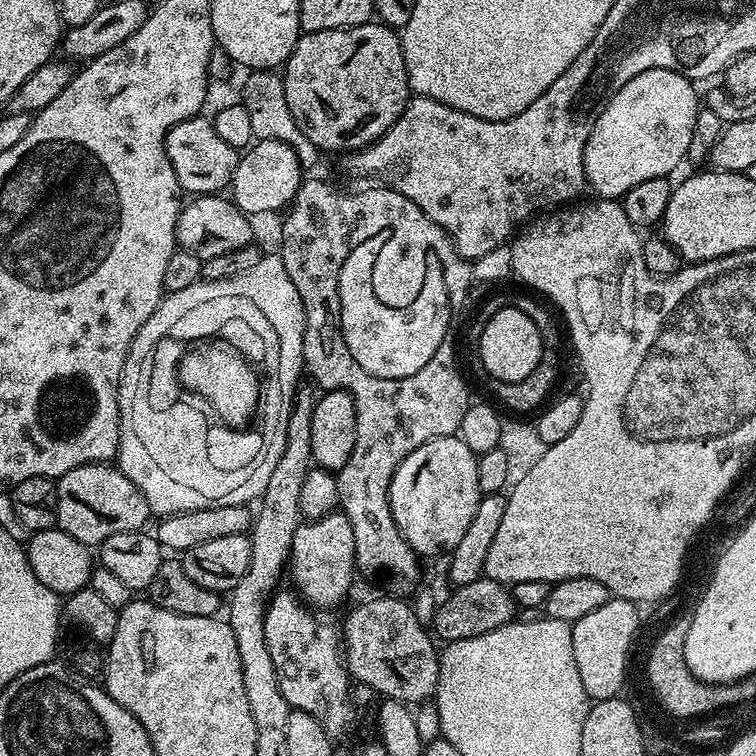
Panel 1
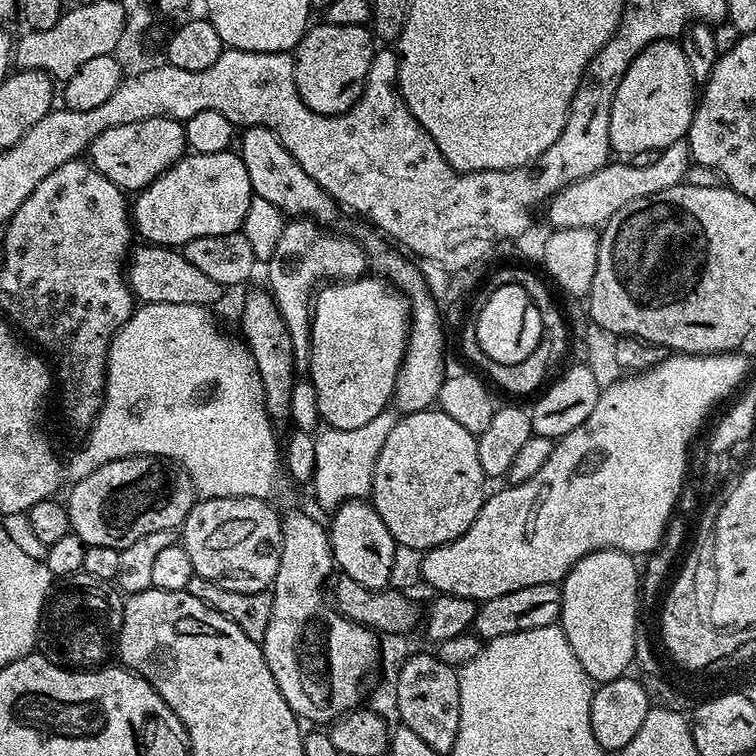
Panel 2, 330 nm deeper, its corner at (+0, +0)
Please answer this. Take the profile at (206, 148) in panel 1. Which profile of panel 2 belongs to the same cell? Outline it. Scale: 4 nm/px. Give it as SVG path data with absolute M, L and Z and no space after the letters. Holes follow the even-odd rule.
M146 118L142 122L130 122L130 126L114 126L114 130L106 130L94 138L90 149L90 163L97 172L100 172L110 182L114 182L125 193L135 194L145 188L150 182L154 182L170 166L174 166L186 155L188 143L184 133L184 125L181 121L162 118Z

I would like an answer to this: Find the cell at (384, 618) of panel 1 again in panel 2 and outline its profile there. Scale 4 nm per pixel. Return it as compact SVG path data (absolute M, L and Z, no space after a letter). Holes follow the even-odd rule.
M428 652L412 654L398 674L397 712L399 723L414 730L430 750L451 753L454 738L458 736L458 706L460 677L455 667Z

